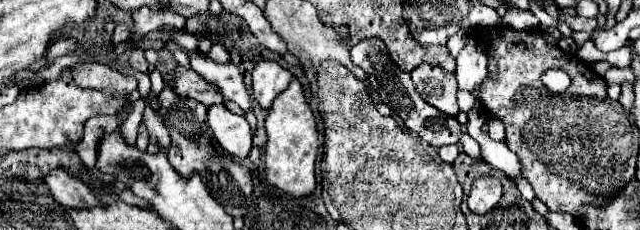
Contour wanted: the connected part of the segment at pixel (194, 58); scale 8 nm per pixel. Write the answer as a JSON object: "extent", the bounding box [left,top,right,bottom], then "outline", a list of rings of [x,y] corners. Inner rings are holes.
{"extent":[189,51,251,111],"outline":[[[189,51],[189,63],[191,69],[195,69],[211,87],[215,87],[223,99],[235,101],[243,111],[251,109],[251,101],[243,83],[243,75],[233,63],[221,65],[203,55],[201,51]]]}

